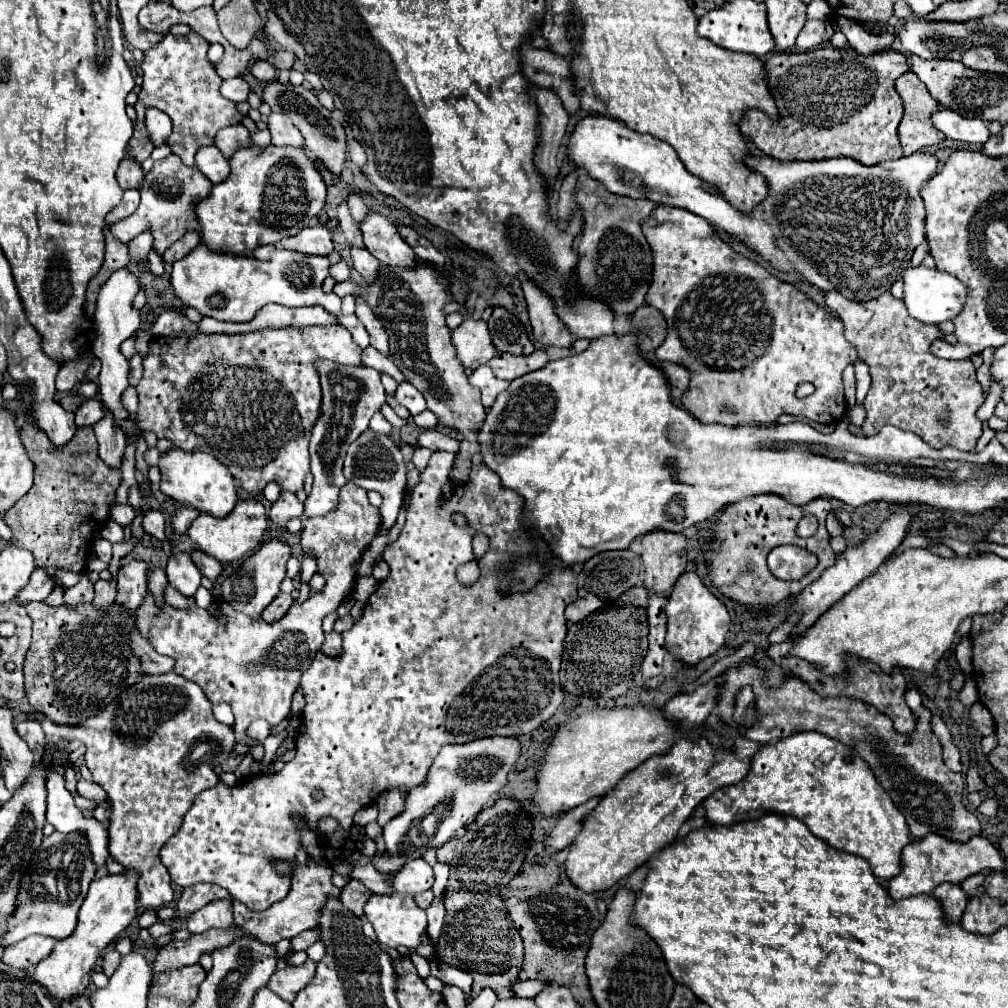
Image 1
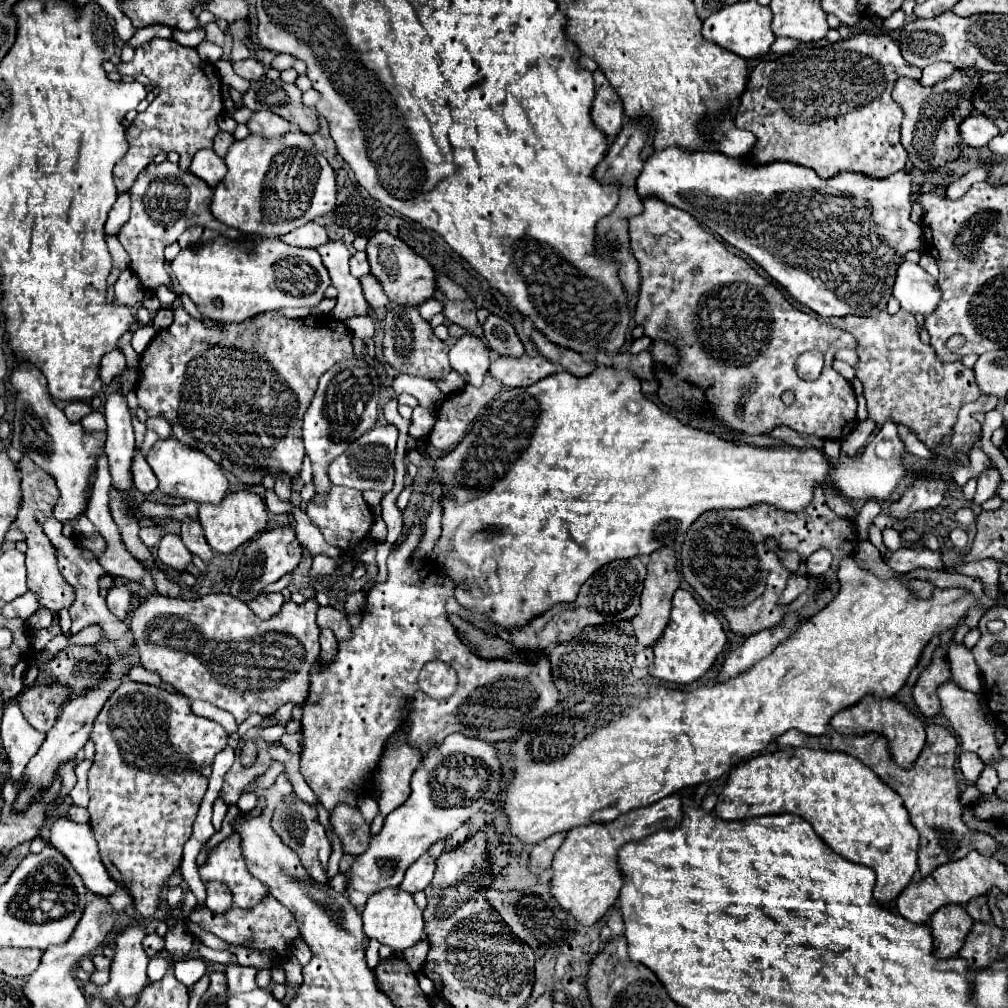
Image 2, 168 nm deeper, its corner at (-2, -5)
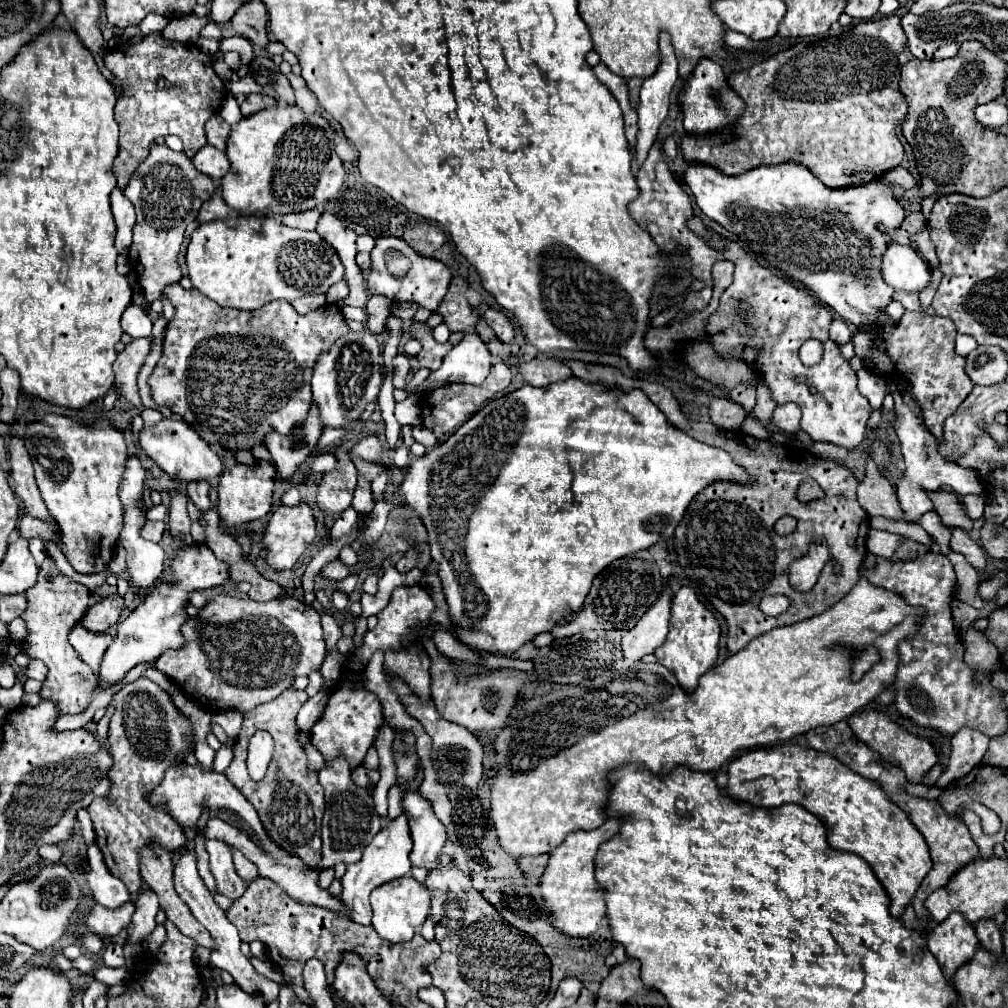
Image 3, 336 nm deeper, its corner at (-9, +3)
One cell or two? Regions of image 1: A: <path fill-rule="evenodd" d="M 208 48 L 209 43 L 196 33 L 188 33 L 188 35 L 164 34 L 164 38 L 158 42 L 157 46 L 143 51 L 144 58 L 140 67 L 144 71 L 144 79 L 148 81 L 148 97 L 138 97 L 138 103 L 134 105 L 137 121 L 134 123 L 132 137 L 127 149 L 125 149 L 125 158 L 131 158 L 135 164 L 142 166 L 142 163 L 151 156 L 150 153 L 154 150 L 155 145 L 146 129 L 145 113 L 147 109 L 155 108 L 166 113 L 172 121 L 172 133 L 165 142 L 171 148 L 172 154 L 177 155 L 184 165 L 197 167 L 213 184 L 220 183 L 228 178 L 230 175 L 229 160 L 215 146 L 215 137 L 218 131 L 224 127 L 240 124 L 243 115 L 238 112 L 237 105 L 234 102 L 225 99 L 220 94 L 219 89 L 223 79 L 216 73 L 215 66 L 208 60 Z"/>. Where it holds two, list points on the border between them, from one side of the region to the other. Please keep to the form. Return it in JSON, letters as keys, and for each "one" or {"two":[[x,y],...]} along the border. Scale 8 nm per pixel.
{"A":{"two":[[214,145],[205,145],[194,155],[195,165]]}}

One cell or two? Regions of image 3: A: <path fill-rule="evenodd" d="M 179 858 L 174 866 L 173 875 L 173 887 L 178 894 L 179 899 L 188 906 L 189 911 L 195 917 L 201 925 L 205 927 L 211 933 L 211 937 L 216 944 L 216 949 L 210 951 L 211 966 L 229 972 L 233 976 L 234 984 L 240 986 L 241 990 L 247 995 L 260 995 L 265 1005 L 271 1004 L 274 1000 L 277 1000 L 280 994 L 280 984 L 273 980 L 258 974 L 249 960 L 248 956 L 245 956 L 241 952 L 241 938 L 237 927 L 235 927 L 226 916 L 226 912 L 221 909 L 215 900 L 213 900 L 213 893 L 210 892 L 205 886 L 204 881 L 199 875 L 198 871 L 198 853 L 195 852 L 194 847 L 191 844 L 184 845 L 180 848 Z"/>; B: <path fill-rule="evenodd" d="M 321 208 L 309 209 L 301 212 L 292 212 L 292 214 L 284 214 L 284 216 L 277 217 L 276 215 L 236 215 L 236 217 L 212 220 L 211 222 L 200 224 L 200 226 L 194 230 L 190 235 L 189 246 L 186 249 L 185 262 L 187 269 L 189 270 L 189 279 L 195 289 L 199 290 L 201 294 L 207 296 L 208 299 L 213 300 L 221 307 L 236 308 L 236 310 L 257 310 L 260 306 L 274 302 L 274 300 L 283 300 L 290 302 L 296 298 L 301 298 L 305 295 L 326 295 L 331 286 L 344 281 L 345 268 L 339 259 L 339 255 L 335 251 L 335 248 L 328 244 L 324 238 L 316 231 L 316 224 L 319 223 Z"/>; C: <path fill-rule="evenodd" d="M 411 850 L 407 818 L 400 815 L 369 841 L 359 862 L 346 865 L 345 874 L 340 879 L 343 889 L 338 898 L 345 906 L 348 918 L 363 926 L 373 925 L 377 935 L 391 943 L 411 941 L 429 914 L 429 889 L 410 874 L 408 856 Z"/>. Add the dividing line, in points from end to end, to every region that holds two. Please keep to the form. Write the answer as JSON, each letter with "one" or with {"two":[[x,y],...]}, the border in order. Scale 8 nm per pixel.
{"A":"one","B":{"two":[[279,218],[283,224],[289,227],[315,231]]},"C":{"two":[[409,874],[389,879],[378,885],[370,893],[369,902],[372,924]]}}

